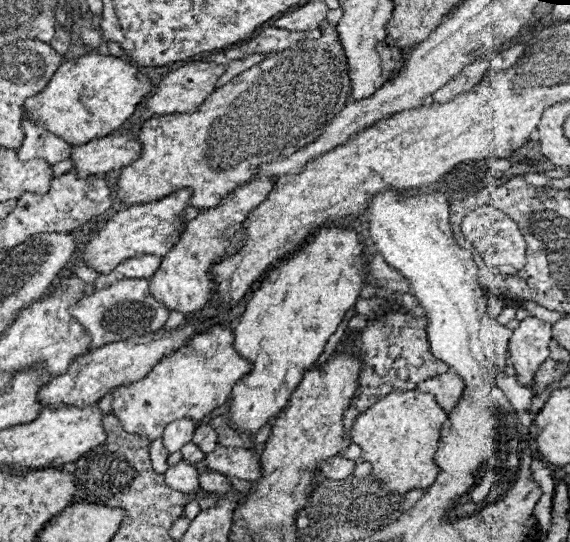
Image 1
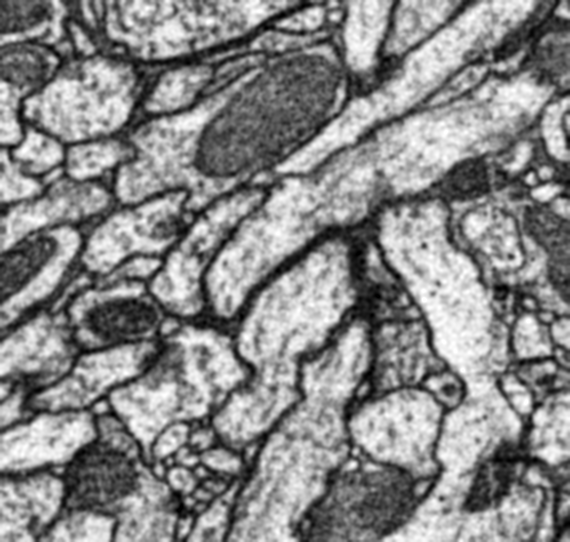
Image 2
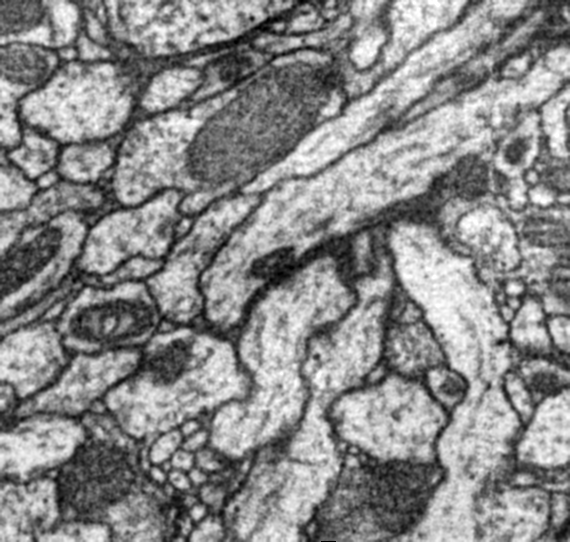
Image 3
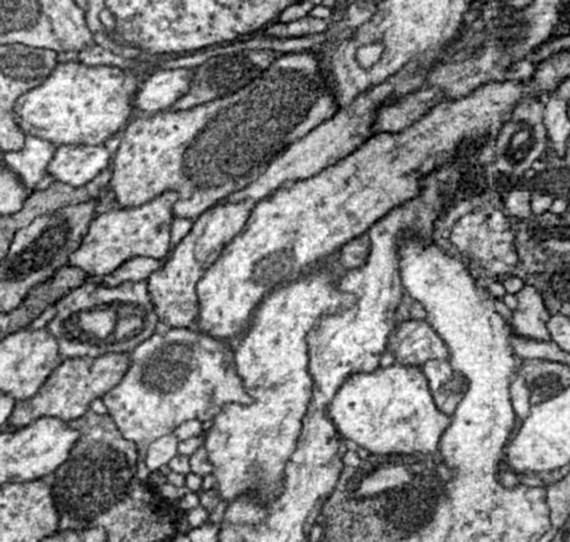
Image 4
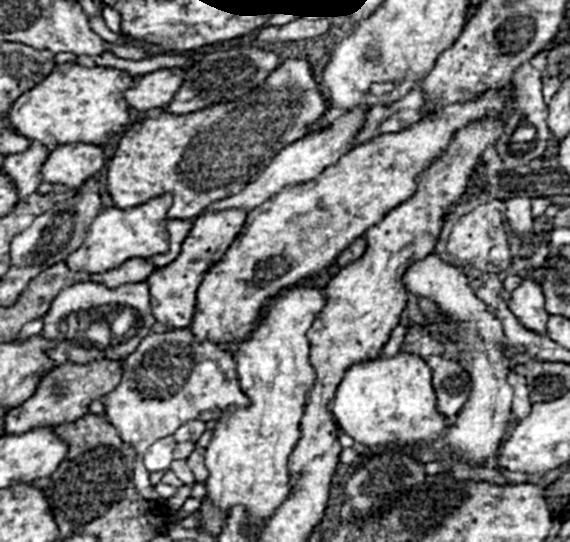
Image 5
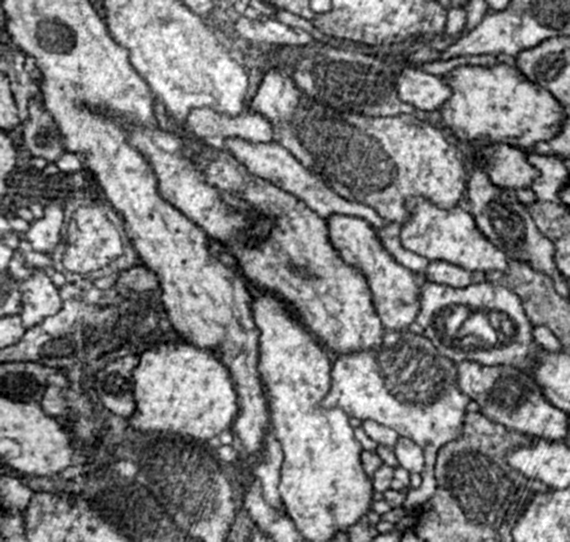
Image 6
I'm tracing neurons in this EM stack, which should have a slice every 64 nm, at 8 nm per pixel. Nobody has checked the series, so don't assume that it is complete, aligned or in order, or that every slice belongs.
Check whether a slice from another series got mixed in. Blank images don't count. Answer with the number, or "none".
none

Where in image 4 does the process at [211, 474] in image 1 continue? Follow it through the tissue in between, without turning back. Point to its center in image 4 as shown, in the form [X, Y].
[216, 507]

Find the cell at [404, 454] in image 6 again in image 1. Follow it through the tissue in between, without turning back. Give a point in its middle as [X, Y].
[178, 433]

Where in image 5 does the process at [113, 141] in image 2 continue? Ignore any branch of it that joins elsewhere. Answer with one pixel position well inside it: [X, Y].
[69, 166]

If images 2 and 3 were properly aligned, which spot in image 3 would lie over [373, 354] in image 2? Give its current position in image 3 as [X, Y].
[373, 354]

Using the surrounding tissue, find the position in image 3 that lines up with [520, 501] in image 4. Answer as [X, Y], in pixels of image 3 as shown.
[520, 501]

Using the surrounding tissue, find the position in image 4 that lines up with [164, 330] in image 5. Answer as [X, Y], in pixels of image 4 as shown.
[164, 330]

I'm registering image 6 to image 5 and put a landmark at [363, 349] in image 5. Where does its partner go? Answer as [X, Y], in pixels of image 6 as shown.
[206, 349]

